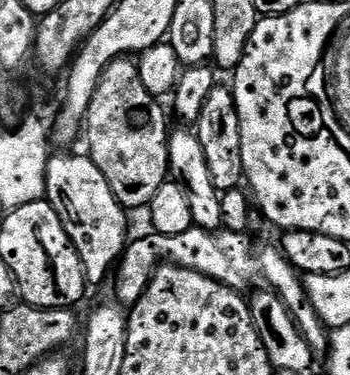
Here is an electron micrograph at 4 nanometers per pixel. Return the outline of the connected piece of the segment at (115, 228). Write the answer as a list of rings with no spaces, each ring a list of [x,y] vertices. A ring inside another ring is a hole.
[[[59,151],[59,154],[47,159],[47,196],[53,211],[61,219],[73,247],[83,264],[83,273],[87,276],[88,286],[102,283],[107,272],[118,266],[124,249],[129,244],[127,237],[128,210],[119,204],[119,200],[109,191],[105,175],[97,171],[90,156],[74,157],[71,151]]]

